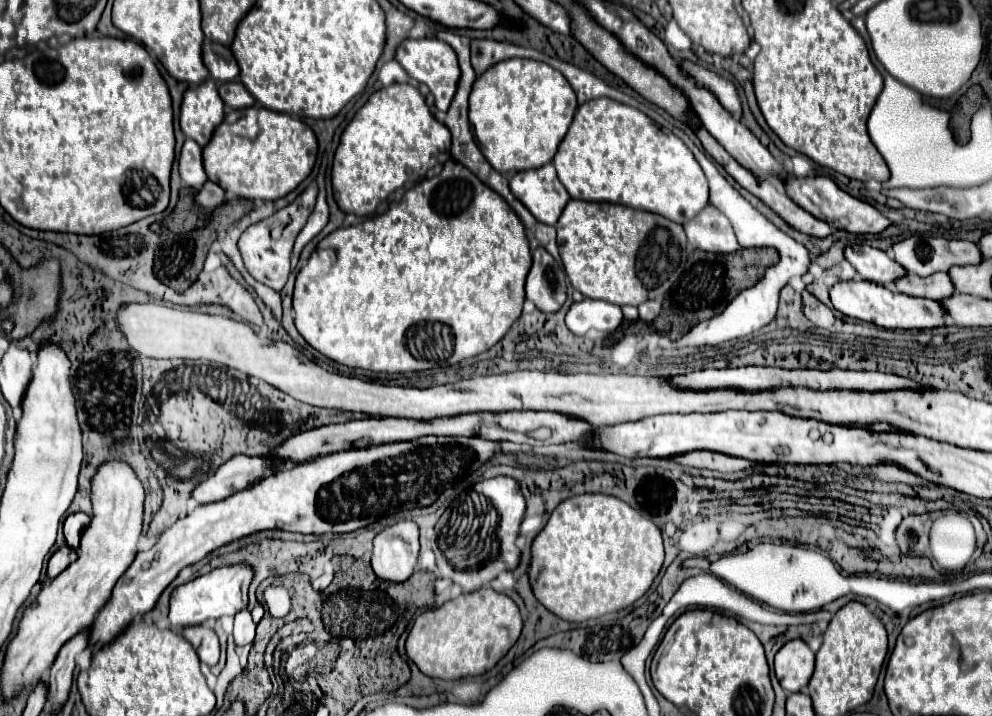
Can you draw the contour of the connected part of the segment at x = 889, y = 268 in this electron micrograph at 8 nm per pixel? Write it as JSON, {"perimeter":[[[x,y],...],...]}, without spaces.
{"perimeter":[[[867,244],[861,246],[847,246],[845,258],[855,266],[859,276],[867,282],[889,286],[897,278],[903,278],[907,272],[903,266],[899,266],[891,256],[887,256],[883,250],[871,248]]]}

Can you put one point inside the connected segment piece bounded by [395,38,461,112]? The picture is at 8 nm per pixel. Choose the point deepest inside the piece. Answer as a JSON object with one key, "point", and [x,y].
{"point":[430,61]}

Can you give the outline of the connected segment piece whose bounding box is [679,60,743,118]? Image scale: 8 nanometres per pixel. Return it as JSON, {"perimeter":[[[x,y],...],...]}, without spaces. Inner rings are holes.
{"perimeter":[[[679,60],[679,62],[681,62],[681,70],[685,70],[685,74],[689,74],[689,78],[693,78],[693,82],[697,82],[697,86],[709,88],[725,110],[729,110],[731,114],[741,118],[741,114],[743,114],[741,100],[739,100],[735,84],[731,80],[727,80],[699,64],[693,64],[689,60]]]}

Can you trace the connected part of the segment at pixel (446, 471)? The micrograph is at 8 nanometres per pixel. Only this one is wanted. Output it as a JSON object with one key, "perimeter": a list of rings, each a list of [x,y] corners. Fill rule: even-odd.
{"perimeter":[[[425,436],[415,438],[409,442],[391,442],[385,446],[369,446],[369,448],[353,448],[343,450],[337,454],[325,454],[321,458],[313,458],[309,462],[293,464],[281,468],[281,472],[275,472],[267,478],[261,478],[251,488],[241,490],[221,502],[211,502],[197,506],[191,514],[177,520],[173,526],[169,526],[163,534],[159,534],[157,542],[145,550],[139,552],[133,560],[133,564],[127,568],[127,572],[117,580],[113,594],[109,602],[101,608],[99,616],[95,618],[91,632],[89,632],[89,646],[95,644],[109,644],[115,634],[121,634],[125,626],[129,626],[137,614],[145,614],[155,608],[161,592],[177,578],[177,574],[191,564],[201,562],[207,554],[213,550],[235,542],[239,538],[245,538],[249,534],[261,532],[261,530],[287,530],[287,532],[299,532],[299,534],[347,534],[355,532],[359,528],[365,528],[373,522],[377,522],[383,516],[401,510],[413,510],[433,504],[443,490],[447,490],[455,482],[457,472],[471,472],[473,468],[493,460],[499,452],[503,452],[501,442],[489,442],[483,438],[453,438],[453,436]]]}

